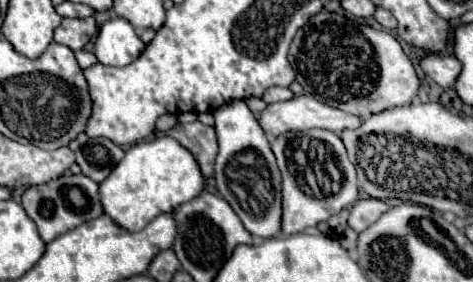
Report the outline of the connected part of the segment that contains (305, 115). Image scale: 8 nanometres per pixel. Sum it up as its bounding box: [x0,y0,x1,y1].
[259,96,361,136]

